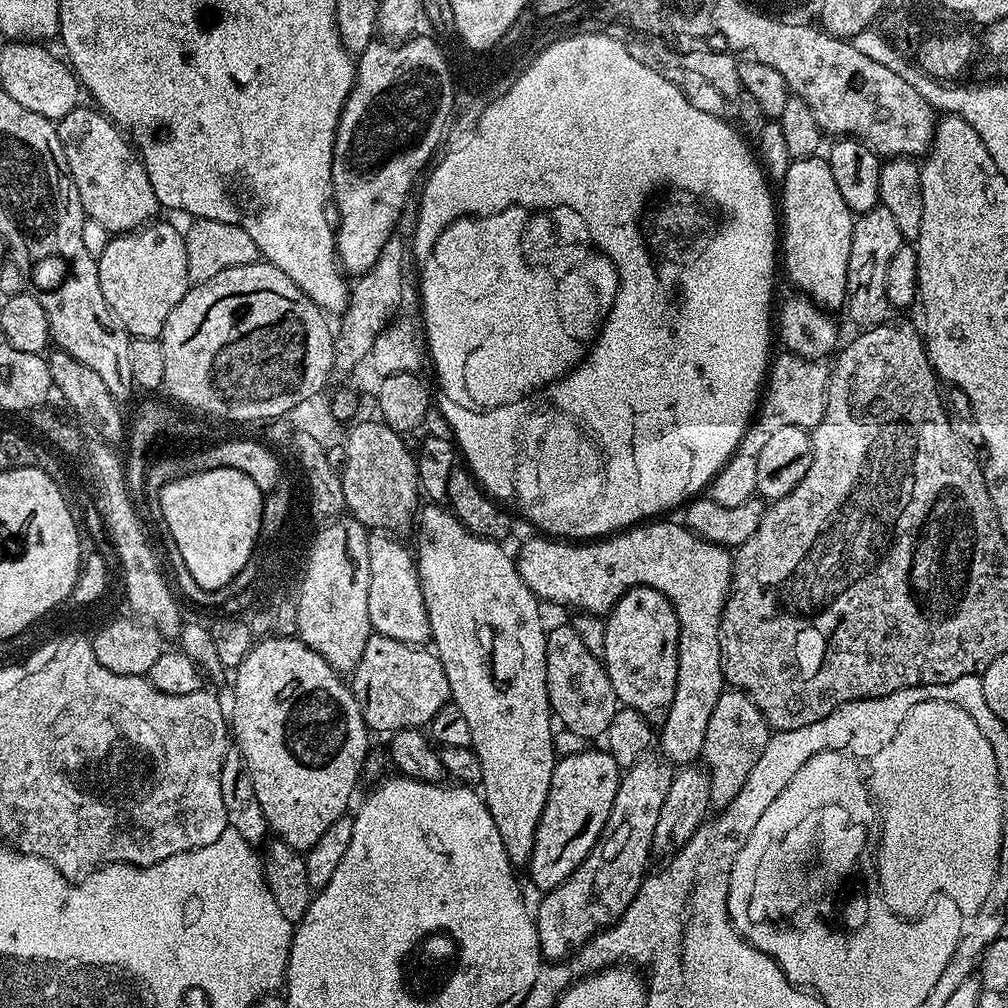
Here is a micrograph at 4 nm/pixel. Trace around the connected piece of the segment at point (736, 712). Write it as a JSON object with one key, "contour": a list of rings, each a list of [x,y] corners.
{"contour":[[[725,690],[720,693],[714,714],[710,714],[710,723],[706,725],[706,738],[700,751],[710,780],[710,800],[717,809],[727,808],[745,785],[750,770],[754,769],[758,758],[762,758],[762,750],[766,750],[769,735],[766,718],[745,692]]]}

